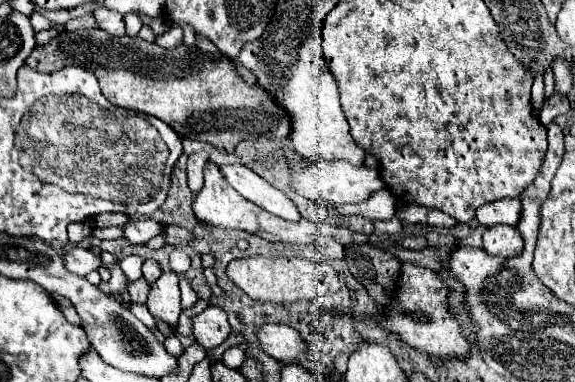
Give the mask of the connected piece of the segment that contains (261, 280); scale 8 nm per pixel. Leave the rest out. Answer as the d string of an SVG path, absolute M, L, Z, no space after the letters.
M244 257L228 263L228 277L244 289L252 299L272 301L276 305L296 303L296 301L314 301L316 297L330 295L340 289L338 273L328 263L308 261L308 259L270 259L270 257Z

